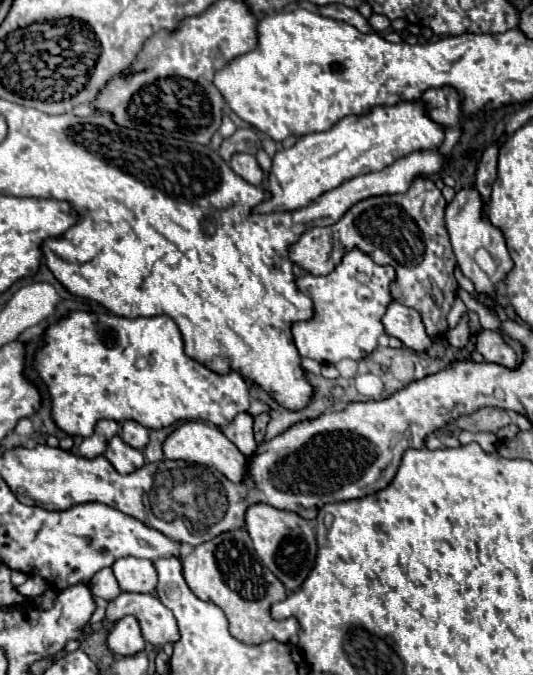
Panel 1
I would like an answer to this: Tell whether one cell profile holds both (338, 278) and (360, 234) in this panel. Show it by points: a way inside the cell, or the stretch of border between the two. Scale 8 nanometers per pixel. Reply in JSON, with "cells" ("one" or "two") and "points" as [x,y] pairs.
{"cells":"two","points":[[304,272],[318,276],[326,275],[341,262],[341,259],[350,250],[355,249],[362,250],[377,265],[389,266]]}

